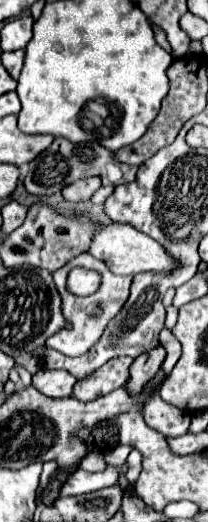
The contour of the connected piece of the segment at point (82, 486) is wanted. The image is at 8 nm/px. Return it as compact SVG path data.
M108 464L104 472L96 472L96 474L90 474L90 472L84 472L82 468L78 468L70 476L70 480L64 484L60 496L78 496L78 494L88 494L88 492L96 492L96 490L114 486L118 482L118 478L126 472L128 472L128 464L124 464L120 468Z

